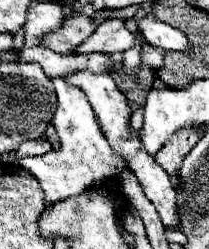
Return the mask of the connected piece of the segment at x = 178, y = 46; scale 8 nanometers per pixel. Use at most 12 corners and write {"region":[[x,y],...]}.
{"region":[[140,20],[148,44],[176,52],[192,50],[184,32],[156,20]]}

